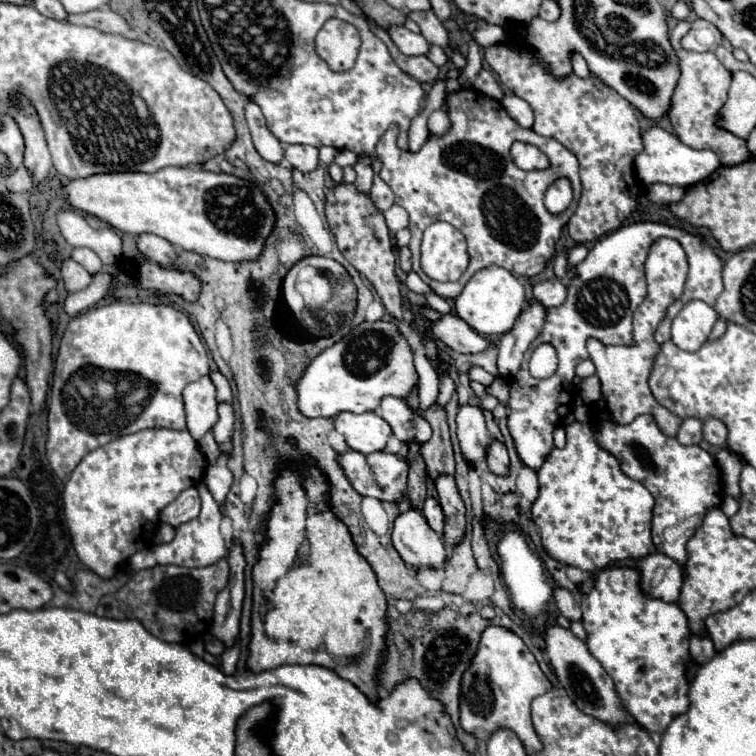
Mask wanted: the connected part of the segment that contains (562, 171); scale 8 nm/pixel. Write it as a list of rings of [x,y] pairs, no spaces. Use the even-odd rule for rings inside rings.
[[[471,88],[451,94],[447,102],[453,126],[443,138],[429,136],[423,148],[413,154],[397,146],[399,130],[397,124],[391,124],[389,130],[377,142],[375,154],[383,162],[381,178],[393,190],[395,204],[403,206],[409,214],[409,250],[413,254],[413,272],[417,272],[439,296],[455,300],[455,296],[459,296],[467,280],[479,268],[495,264],[509,270],[517,278],[533,278],[543,272],[549,258],[555,254],[555,242],[561,236],[561,228],[567,224],[567,220],[577,208],[581,196],[581,182],[577,158],[557,140],[521,128],[515,120],[511,120],[501,102],[487,98]],[[515,140],[535,144],[541,152],[549,156],[551,168],[531,172],[517,168],[509,154],[509,148]],[[559,176],[567,176],[571,180],[573,204],[565,214],[553,216],[547,212],[543,196],[545,190]],[[435,220],[453,224],[467,240],[469,266],[465,274],[455,282],[431,280],[419,266],[421,236],[425,228]]]

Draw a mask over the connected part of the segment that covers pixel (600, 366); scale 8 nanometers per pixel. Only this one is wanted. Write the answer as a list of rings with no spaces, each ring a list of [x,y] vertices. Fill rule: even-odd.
[[[673,238],[655,240],[649,248],[649,254],[647,254],[645,274],[647,274],[647,298],[633,314],[633,344],[631,346],[605,346],[599,340],[591,338],[587,342],[587,350],[589,350],[593,364],[597,366],[597,376],[601,380],[601,390],[603,390],[603,400],[607,404],[609,418],[613,422],[629,424],[639,414],[651,414],[663,434],[675,436],[677,428],[681,424],[681,418],[671,414],[667,408],[663,408],[653,398],[649,384],[647,384],[647,378],[649,378],[649,372],[653,366],[653,358],[659,352],[659,344],[653,340],[653,332],[659,326],[659,322],[663,320],[667,306],[681,296],[683,286],[685,286],[687,256],[685,256],[681,244]]]

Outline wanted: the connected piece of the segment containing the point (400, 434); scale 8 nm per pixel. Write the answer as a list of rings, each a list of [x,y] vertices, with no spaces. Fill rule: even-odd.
[[[385,396],[379,404],[379,414],[391,426],[393,434],[403,442],[411,442],[411,440],[423,442],[423,438],[427,440],[431,436],[431,428],[427,420],[411,412],[405,400],[399,400],[395,396]]]

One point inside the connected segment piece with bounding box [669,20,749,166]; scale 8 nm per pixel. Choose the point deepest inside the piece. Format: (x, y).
(702, 90)

